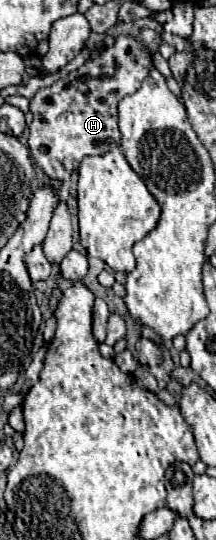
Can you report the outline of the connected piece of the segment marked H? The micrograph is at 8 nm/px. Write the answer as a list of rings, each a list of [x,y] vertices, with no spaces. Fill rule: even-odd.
[[[119,34],[117,42],[107,48],[97,60],[85,62],[79,70],[67,74],[67,80],[57,80],[49,88],[41,88],[33,100],[31,100],[31,114],[33,120],[29,124],[29,148],[35,164],[51,178],[57,182],[69,180],[71,172],[75,172],[85,156],[91,154],[105,154],[111,148],[115,148],[121,140],[119,128],[117,128],[117,104],[123,100],[127,94],[133,94],[145,76],[149,74],[149,50],[133,36]]]

